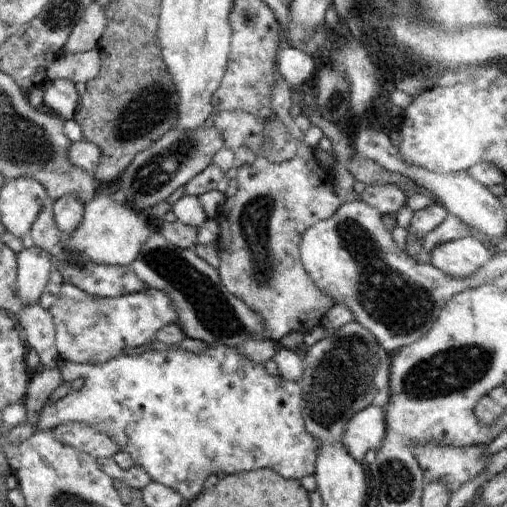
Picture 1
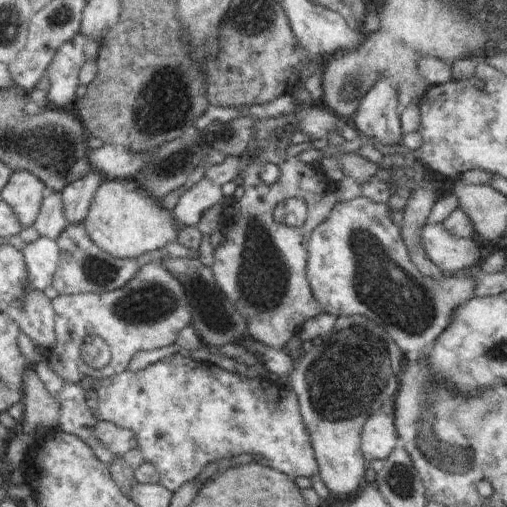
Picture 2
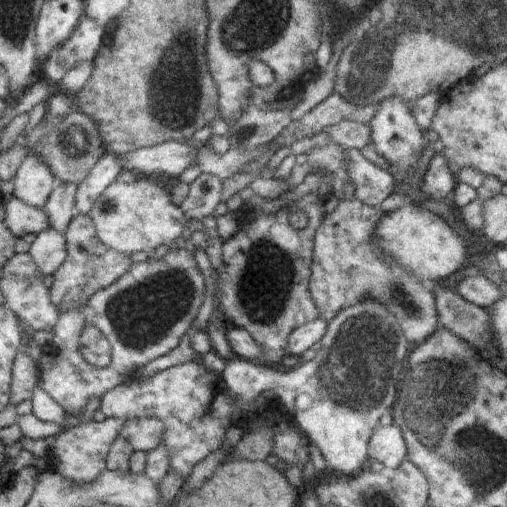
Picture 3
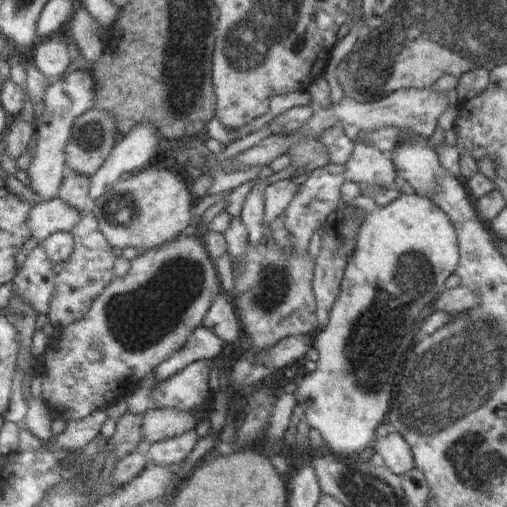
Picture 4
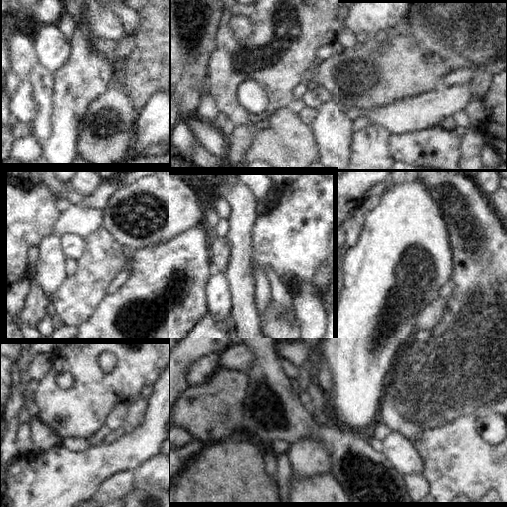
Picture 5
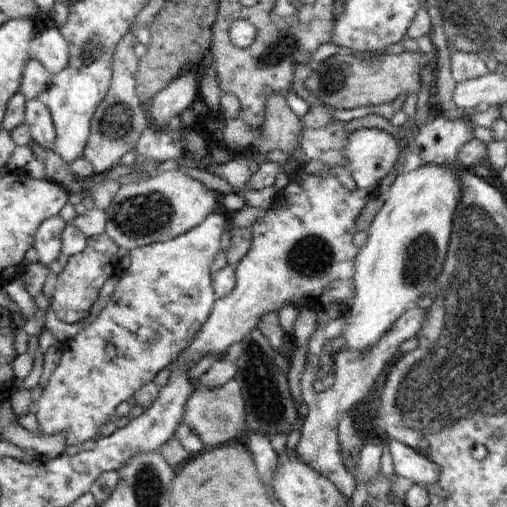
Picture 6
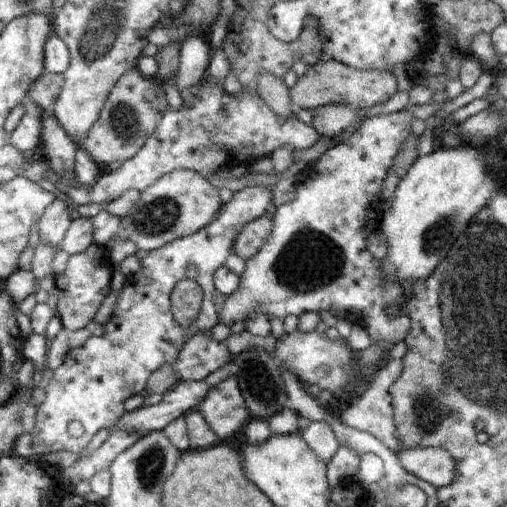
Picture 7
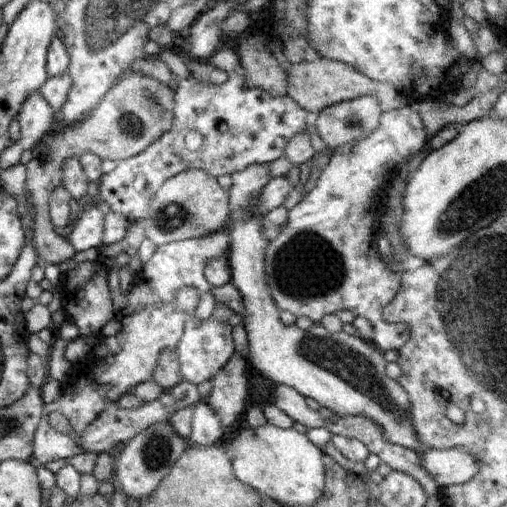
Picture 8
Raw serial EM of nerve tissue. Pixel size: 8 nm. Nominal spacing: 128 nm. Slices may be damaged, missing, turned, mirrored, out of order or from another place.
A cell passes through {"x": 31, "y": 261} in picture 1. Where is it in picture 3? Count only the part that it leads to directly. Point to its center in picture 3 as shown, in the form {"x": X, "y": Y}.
{"x": 49, "y": 251}

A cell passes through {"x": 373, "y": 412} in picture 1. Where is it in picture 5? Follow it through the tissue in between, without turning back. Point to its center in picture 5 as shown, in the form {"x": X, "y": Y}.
{"x": 401, "y": 453}

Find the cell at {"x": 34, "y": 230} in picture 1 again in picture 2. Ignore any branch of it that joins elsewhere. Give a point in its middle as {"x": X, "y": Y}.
{"x": 50, "y": 222}

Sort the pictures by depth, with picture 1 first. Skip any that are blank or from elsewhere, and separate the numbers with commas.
1, 2, 3, 4, 5, 6, 7, 8

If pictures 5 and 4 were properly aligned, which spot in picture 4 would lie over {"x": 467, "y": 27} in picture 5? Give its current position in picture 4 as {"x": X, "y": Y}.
{"x": 469, "y": 24}

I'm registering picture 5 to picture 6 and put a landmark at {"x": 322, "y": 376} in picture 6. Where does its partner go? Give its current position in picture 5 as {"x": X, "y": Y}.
{"x": 322, "y": 371}

